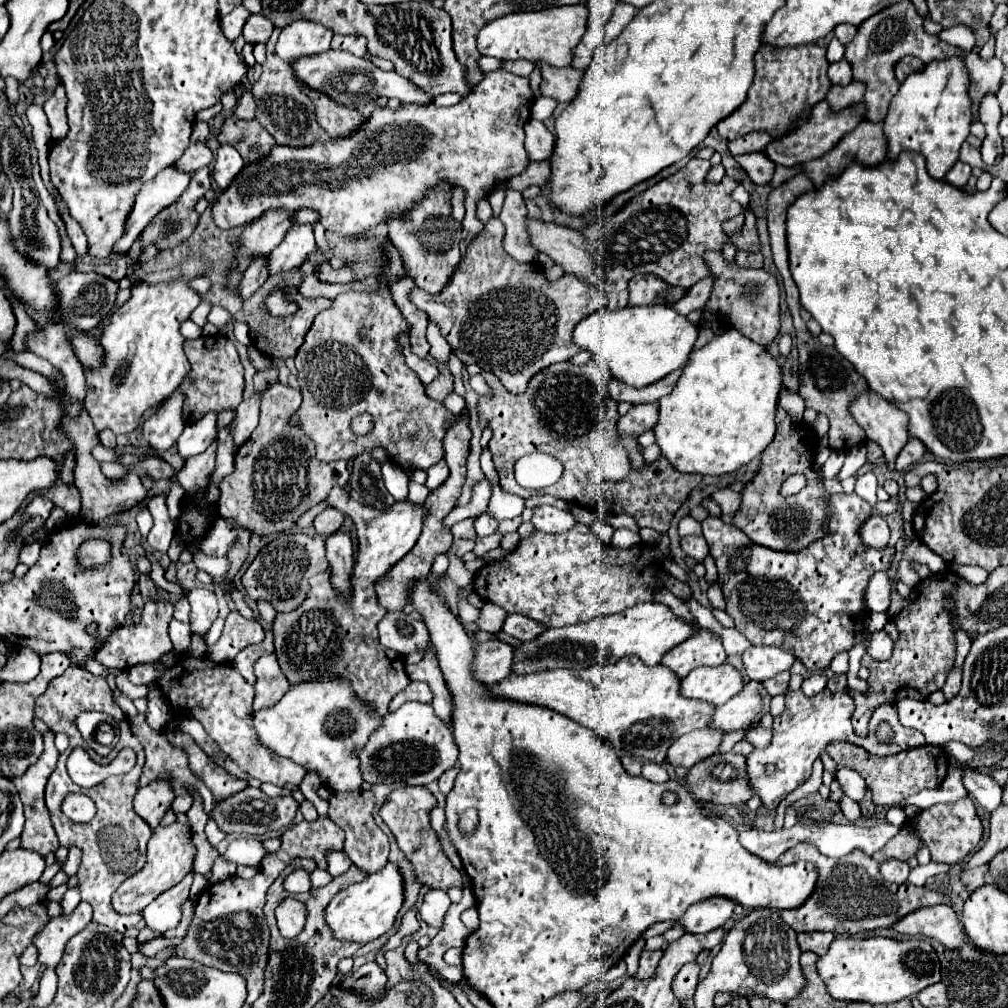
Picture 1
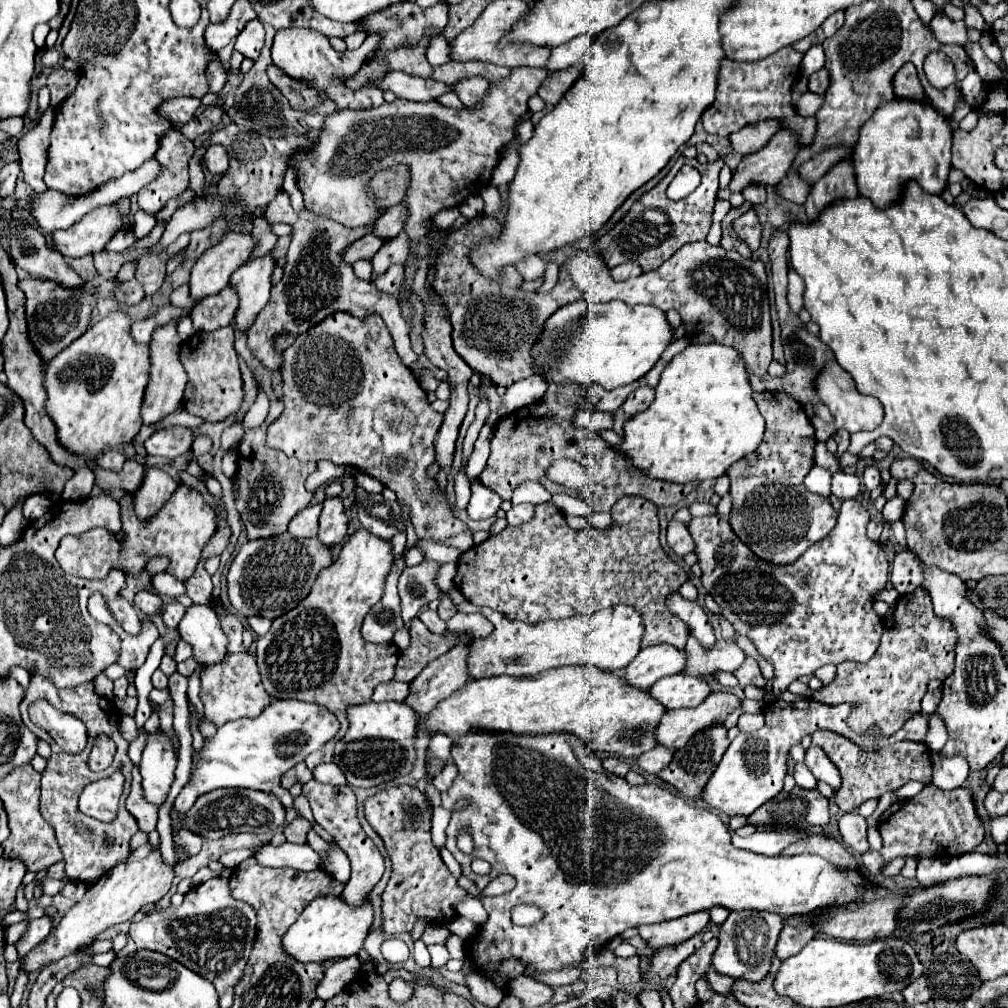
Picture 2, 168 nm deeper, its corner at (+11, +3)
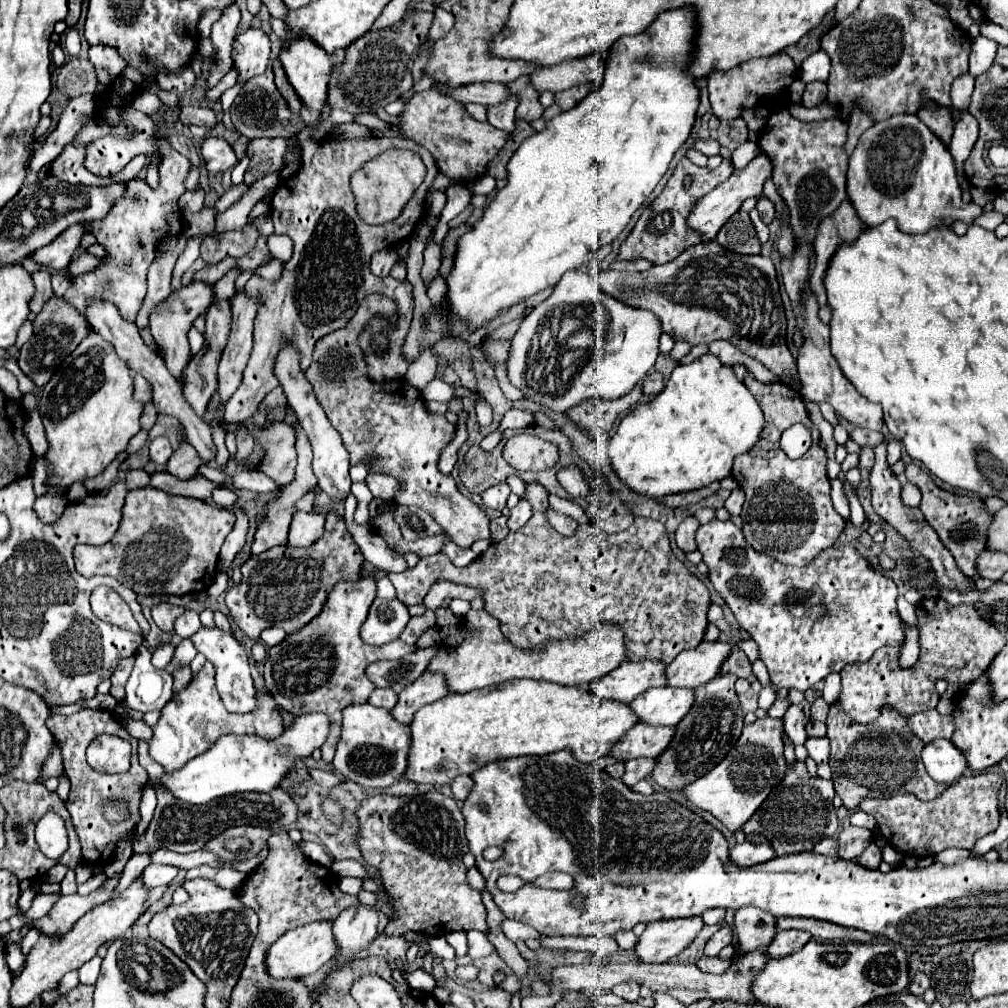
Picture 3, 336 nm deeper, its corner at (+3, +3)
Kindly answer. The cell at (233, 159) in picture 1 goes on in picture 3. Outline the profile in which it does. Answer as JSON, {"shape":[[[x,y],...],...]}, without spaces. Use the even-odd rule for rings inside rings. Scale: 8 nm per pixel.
{"shape":[[[207,137],[201,143],[201,157],[209,173],[223,173],[237,165],[233,147],[223,137]]]}

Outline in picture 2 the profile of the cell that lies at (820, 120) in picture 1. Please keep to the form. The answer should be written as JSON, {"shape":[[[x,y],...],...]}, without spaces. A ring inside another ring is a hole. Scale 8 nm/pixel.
{"shape":[[[777,131],[769,143],[757,153],[745,155],[733,171],[731,183],[717,193],[719,199],[731,199],[733,193],[743,191],[747,185],[775,185],[787,175],[795,155],[799,151],[797,139],[791,131]]]}

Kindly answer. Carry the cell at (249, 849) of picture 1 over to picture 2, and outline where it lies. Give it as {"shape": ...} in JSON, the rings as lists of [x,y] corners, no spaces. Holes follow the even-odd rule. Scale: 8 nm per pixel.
{"shape":[[[283,843],[279,847],[265,845],[255,859],[267,867],[291,867],[297,871],[313,871],[319,867],[319,855],[309,845]]]}

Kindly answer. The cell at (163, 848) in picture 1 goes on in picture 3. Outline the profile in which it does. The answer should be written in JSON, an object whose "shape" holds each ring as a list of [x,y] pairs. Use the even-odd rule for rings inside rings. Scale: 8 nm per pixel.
{"shape":[[[139,875],[125,891],[121,891],[119,897],[93,907],[81,919],[77,919],[77,923],[67,933],[63,933],[57,943],[53,943],[53,939],[45,933],[39,935],[39,941],[33,945],[33,949],[29,951],[29,955],[25,959],[25,969],[13,981],[11,1007],[29,1005],[43,991],[53,989],[67,971],[79,969],[83,963],[87,963],[101,945],[107,945],[107,943],[111,943],[111,939],[119,939],[121,935],[125,935],[125,931],[143,915],[147,897],[149,897],[149,889],[143,883],[143,875]]]}

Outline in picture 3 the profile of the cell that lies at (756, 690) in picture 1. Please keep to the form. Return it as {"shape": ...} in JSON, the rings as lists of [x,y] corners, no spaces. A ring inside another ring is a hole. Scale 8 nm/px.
{"shape":[[[637,723],[627,735],[615,745],[611,757],[627,761],[633,757],[659,757],[669,745],[675,727],[647,727],[647,723]]]}

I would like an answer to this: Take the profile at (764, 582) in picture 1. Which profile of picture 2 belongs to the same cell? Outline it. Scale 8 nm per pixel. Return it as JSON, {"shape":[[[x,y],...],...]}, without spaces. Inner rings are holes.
{"shape":[[[847,499],[839,511],[837,525],[827,537],[807,549],[795,563],[771,565],[751,555],[751,549],[739,541],[727,519],[719,519],[719,515],[691,519],[689,533],[695,541],[695,553],[703,571],[701,583],[717,605],[721,605],[725,619],[735,631],[749,637],[761,657],[773,665],[775,695],[787,691],[787,685],[795,679],[813,675],[821,665],[839,665],[843,661],[865,663],[875,655],[883,633],[883,619],[873,611],[873,597],[887,585],[889,563],[883,547],[867,537],[865,529],[869,520],[870,514],[857,499]]]}

